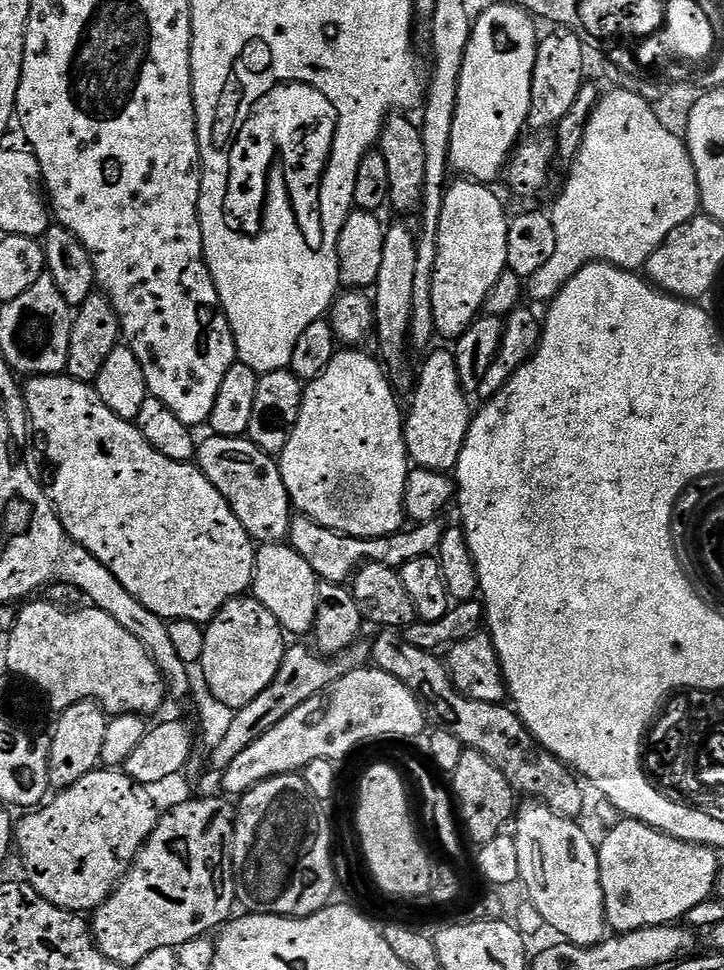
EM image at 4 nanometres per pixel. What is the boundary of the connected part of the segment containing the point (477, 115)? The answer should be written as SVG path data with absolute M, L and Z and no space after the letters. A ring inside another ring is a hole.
M511 2L492 4L475 17L458 82L448 162L461 177L493 182L501 179L508 158L528 123L530 82L538 43L537 21Z

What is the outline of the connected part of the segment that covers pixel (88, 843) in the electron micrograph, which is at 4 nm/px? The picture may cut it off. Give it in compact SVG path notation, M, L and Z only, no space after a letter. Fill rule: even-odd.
M97 770L86 774L82 778L78 778L78 782L74 782L68 788L59 789L43 806L37 807L35 810L24 814L20 820L17 819L14 824L14 848L18 853L20 851L20 860L24 863L24 872L26 882L34 890L38 890L38 894L42 894L42 898L46 898L54 906L64 908L67 912L75 912L77 914L88 914L96 909L100 904L103 904L112 891L116 889L116 885L120 883L132 867L133 860L140 853L144 843L150 838L150 834L156 828L158 819L158 811L156 812L156 800L151 796L149 789L143 784L138 784L127 775L123 770Z

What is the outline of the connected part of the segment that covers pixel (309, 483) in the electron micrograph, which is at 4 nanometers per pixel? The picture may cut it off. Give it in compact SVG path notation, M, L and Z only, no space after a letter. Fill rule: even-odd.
M340 350L333 356L332 361L320 371L314 380L307 381L302 398L302 406L298 414L298 422L294 422L294 430L280 451L278 463L282 482L286 482L288 496L292 499L292 507L297 513L309 516L316 524L329 528L346 536L355 536L357 540L376 540L379 536L393 536L395 532L405 527L404 491L406 478L410 471L408 447L404 441L404 417L402 404L399 404L397 393L394 391L392 381L389 380L387 371L382 367L381 361L375 355L367 356L360 350Z

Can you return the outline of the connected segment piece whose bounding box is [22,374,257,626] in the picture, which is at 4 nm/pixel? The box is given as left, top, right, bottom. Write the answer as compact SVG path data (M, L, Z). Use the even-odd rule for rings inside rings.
M67 374L34 376L23 381L22 391L24 405L28 408L31 431L41 432L44 435L44 448L48 451L48 460L52 463L53 470L56 471L52 476L52 485L47 485L46 491L62 526L68 532L68 537L76 544L82 545L90 554L94 554L94 558L98 558L98 562L102 562L102 566L106 566L106 570L110 570L110 574L114 574L114 578L118 578L118 582L122 582L122 586L126 586L126 590L130 590L130 594L134 594L134 598L138 598L138 602L146 606L146 610L158 614L167 621L189 620L204 626L215 618L218 610L222 610L227 600L233 600L235 596L243 596L251 589L257 545L251 534L242 526L242 522L238 522L234 510L230 510L226 498L222 498L222 494L214 490L210 478L202 474L200 467L192 462L187 464L174 462L166 458L166 454L158 454L158 450L154 450L154 446L150 446L150 442L142 438L133 421L118 418L118 414L114 414L114 410L110 410L110 406L102 402L102 398L96 393L92 384L84 384Z

